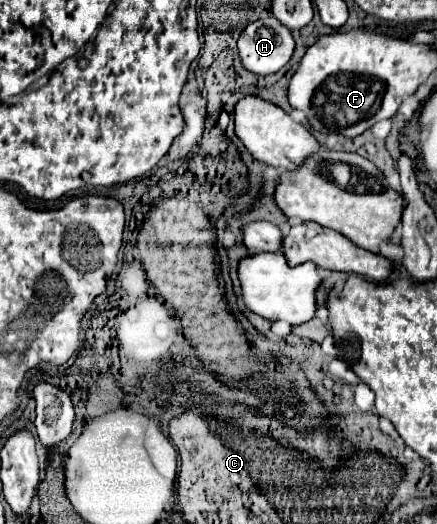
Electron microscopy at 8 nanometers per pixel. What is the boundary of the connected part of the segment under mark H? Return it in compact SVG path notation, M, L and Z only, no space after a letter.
M275 17L249 23L237 41L243 67L257 75L277 73L291 59L293 49L291 31L279 25Z

